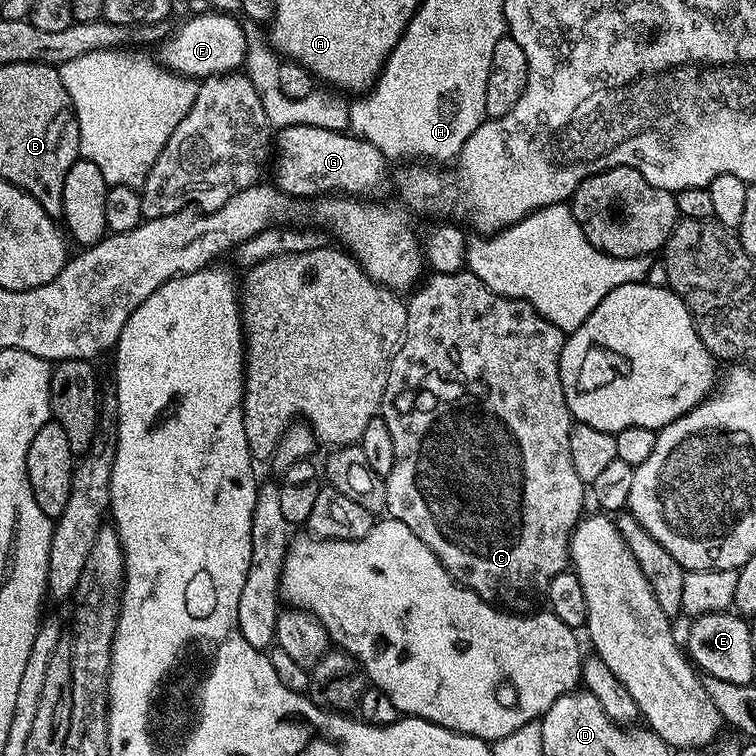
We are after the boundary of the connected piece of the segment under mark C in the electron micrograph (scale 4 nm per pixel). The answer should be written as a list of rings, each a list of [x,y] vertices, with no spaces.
[[[438,272],[429,277],[411,293],[407,301],[404,339],[392,356],[386,390],[380,403],[379,415],[390,430],[390,438],[394,438],[394,466],[384,481],[388,503],[386,512],[391,519],[406,522],[406,526],[410,526],[410,530],[414,530],[414,534],[418,534],[418,538],[422,538],[422,542],[434,550],[438,562],[446,566],[449,574],[463,588],[468,588],[501,610],[524,614],[537,607],[536,599],[539,596],[541,599],[547,593],[552,579],[569,567],[568,543],[585,511],[586,485],[578,478],[574,461],[570,459],[570,430],[574,421],[572,411],[566,406],[566,394],[562,390],[560,377],[560,355],[566,336],[558,330],[558,326],[538,315],[526,301],[494,294],[472,272]]]

